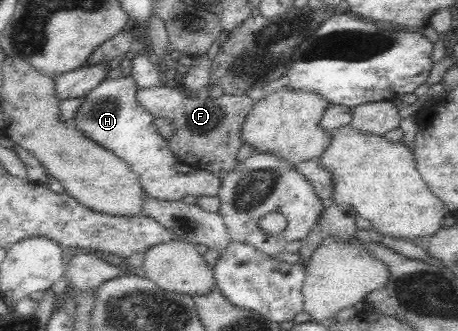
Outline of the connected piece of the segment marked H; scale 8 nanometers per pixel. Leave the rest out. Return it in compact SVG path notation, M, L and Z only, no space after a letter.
M119 76L117 79L105 78L100 81L87 95L84 95L71 122L74 128L83 137L92 139L97 146L113 153L119 159L129 164L131 171L139 176L139 182L143 184L148 197L159 200L180 200L184 195L193 196L215 196L220 188L221 177L213 175L204 168L195 168L190 173L182 174L173 170L177 162L176 156L169 150L168 142L163 139L153 127L152 114L144 107L141 107L135 99L138 87L135 81L127 77Z

